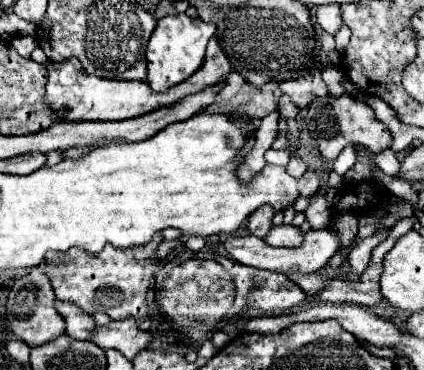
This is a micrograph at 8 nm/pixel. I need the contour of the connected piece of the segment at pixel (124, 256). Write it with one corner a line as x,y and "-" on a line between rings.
159,232
147,246
139,248
119,250
105,246
101,254
87,254
71,248
67,252
57,252
55,260
53,254
47,254
47,262
41,268
49,276
57,300
75,304
87,314
105,312
111,320
133,316
137,322
143,322
147,318
147,292
153,280
153,268
159,264
155,252
161,242
163,236

